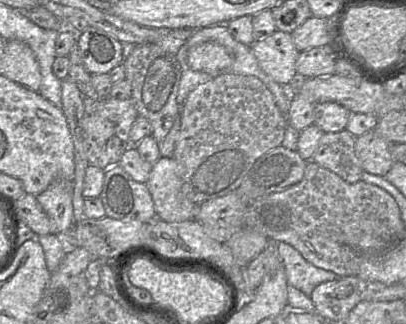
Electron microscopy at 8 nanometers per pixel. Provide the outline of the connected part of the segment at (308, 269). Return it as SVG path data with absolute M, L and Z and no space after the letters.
M285 242L273 243L284 264L288 284L310 296L316 286L339 276L309 263L301 253Z

